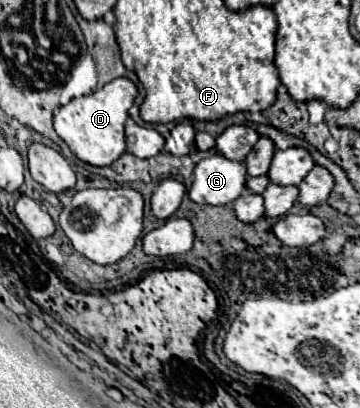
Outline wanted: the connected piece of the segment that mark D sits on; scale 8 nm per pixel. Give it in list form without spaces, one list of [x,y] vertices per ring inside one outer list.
[[[118,77],[106,83],[102,89],[84,97],[76,97],[68,105],[60,107],[54,113],[54,129],[80,161],[96,167],[108,167],[126,151],[124,125],[136,95],[136,85],[130,79]]]

